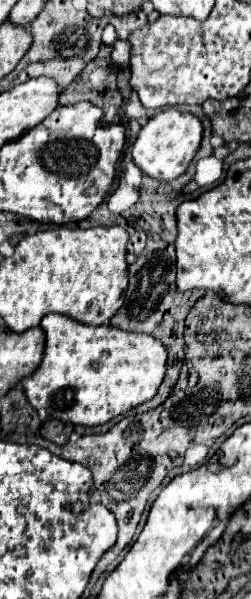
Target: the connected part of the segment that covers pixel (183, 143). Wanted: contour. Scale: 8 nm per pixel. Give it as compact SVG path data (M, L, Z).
M174 107L158 111L138 133L132 145L132 159L138 169L158 181L172 181L180 177L194 159L202 141L202 123L192 113L182 113Z

